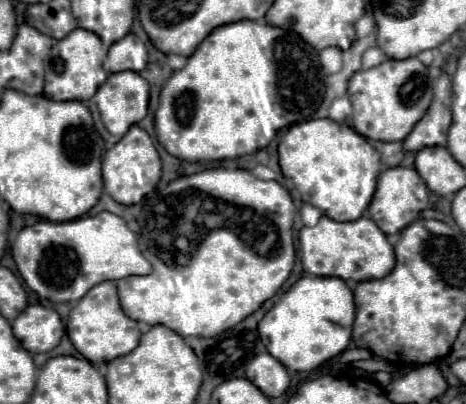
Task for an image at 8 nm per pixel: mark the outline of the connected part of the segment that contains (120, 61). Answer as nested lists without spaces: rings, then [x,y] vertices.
[[[127,34],[119,42],[115,42],[109,48],[109,54],[103,62],[103,68],[109,74],[123,72],[123,70],[139,72],[145,66],[147,66],[147,48],[135,34]]]

